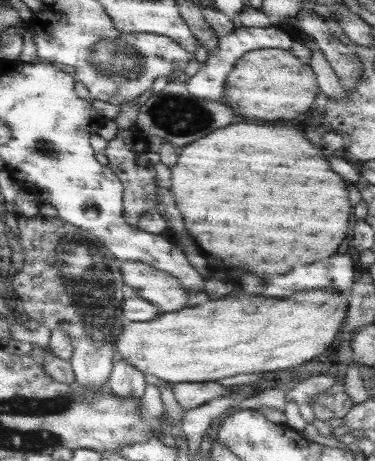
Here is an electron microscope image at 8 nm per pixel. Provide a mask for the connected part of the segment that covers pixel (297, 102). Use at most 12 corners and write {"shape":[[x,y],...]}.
{"shape":[[289,51],[239,56],[222,85],[236,116],[290,120],[318,92]]}

